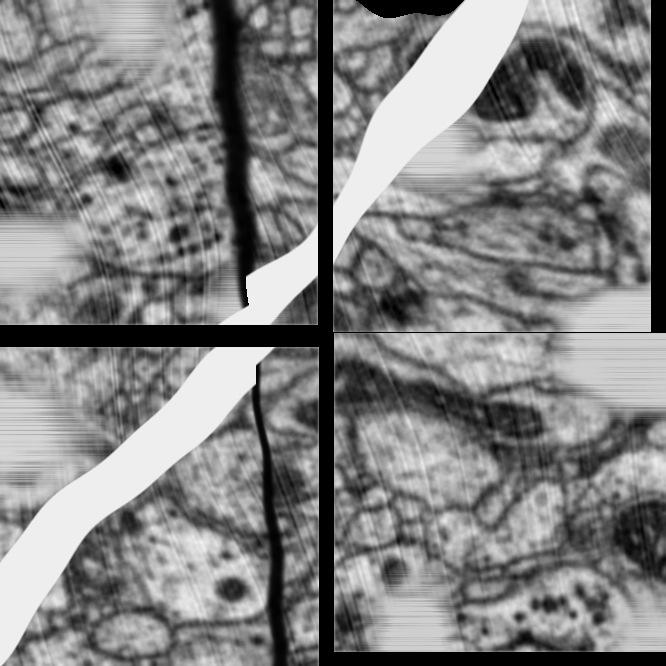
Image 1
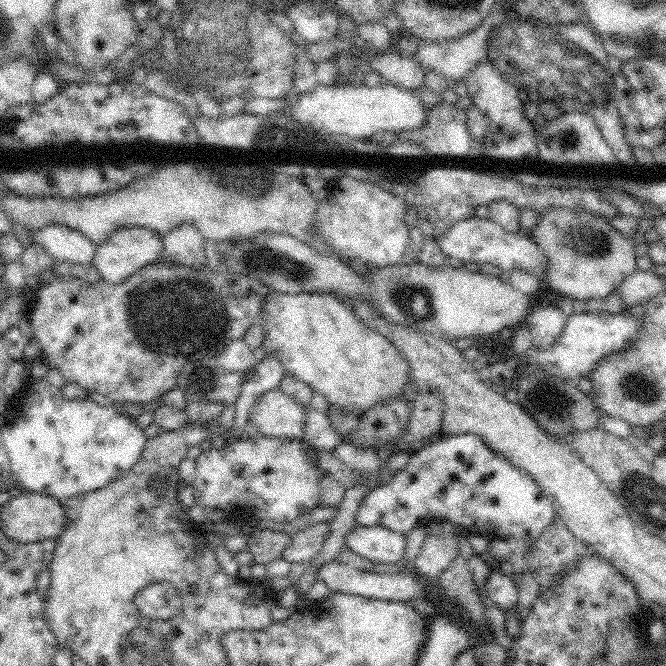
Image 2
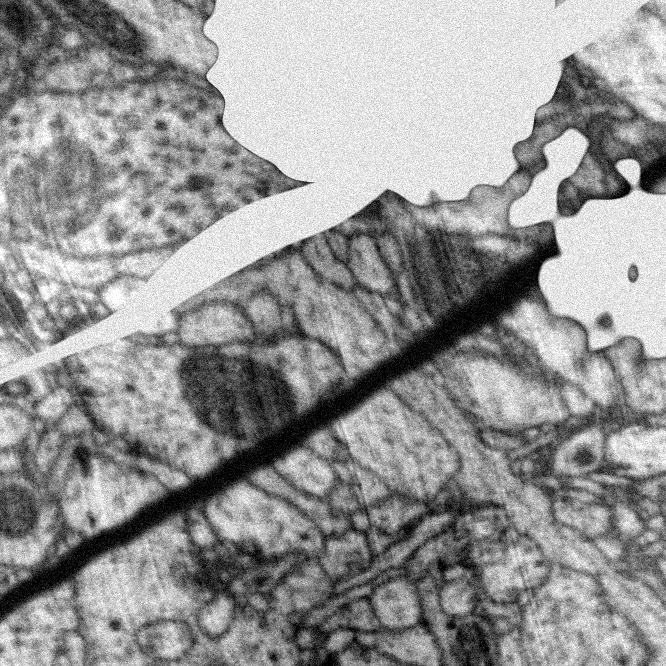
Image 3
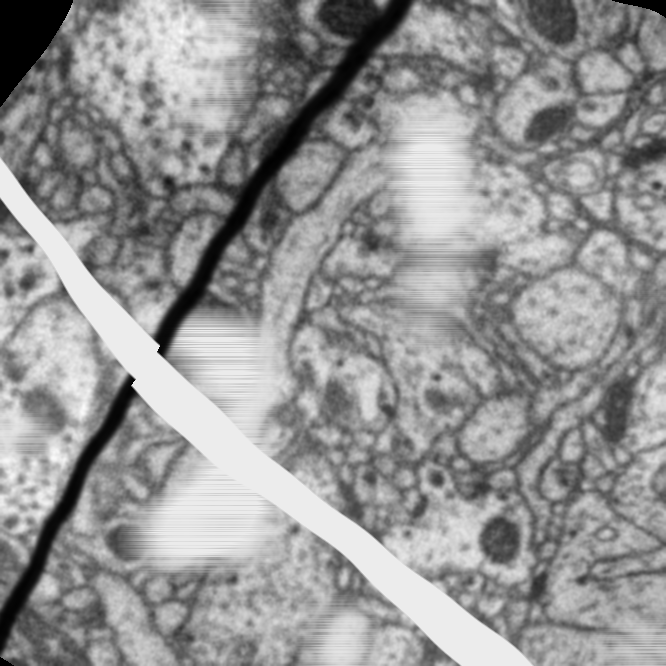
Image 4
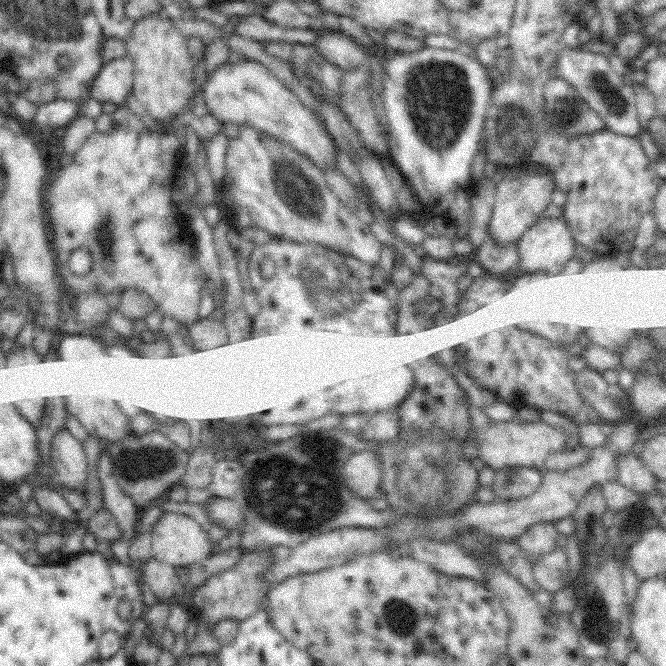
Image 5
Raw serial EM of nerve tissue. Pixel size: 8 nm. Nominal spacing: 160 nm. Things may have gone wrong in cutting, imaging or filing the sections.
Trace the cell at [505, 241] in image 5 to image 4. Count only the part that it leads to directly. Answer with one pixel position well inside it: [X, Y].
[396, 659]

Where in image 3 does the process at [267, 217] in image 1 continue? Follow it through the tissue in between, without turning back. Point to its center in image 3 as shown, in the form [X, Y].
[316, 251]

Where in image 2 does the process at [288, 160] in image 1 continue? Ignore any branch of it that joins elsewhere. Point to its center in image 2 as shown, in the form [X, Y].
[366, 114]

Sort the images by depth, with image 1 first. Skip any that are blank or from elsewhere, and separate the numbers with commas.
1, 2, 3, 4, 5

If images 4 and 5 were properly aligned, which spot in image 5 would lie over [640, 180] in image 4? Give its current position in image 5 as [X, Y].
[42, 68]

